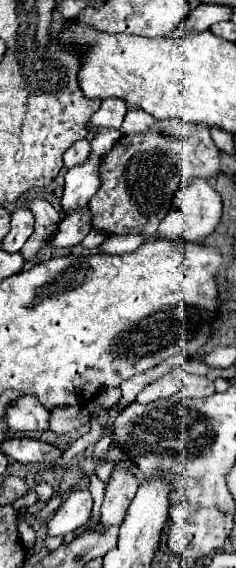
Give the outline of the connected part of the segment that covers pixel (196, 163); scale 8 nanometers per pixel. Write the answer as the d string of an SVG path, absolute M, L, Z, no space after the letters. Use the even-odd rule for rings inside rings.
M199 124L197 132L189 140L171 140L159 132L121 136L119 142L111 148L109 154L105 154L101 162L101 168L99 168L101 186L89 202L89 210L93 216L91 224L95 230L107 232L107 234L143 234L149 238L157 232L159 222L165 218L165 214L171 208L171 200L177 194L177 188L181 188L187 176L209 178L209 176L215 176L217 172L219 172L219 150L213 144L207 126Z

